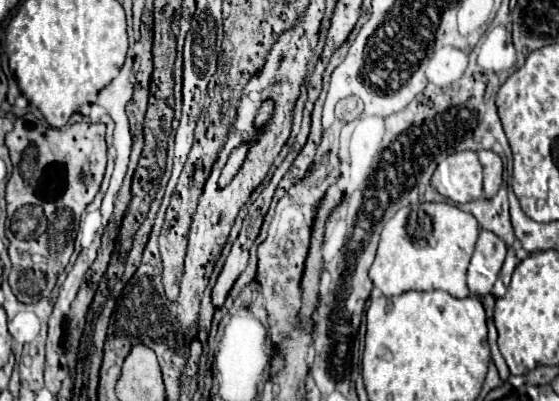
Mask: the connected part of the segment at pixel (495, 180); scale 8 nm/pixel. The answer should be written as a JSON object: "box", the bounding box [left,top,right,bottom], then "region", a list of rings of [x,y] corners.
{"box":[477,149,503,197],"region":[[[481,149],[477,155],[483,165],[483,173],[485,173],[485,181],[483,181],[485,197],[493,197],[501,185],[501,173],[503,173],[501,157],[489,149]]]}

